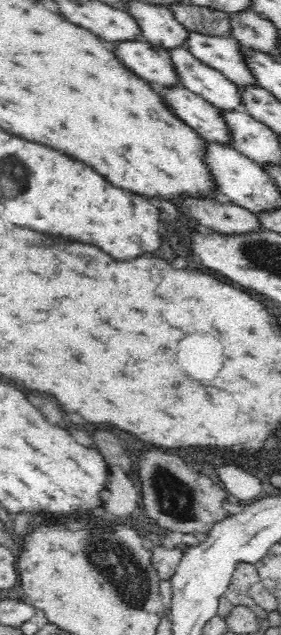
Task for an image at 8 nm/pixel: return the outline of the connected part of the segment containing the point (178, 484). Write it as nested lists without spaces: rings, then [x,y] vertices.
[[[141,450],[137,454],[137,464],[133,466],[137,466],[137,480],[141,484],[140,506],[163,528],[182,533],[207,533],[213,522],[227,513],[221,507],[225,492],[207,476],[193,472],[181,456],[165,450]]]

